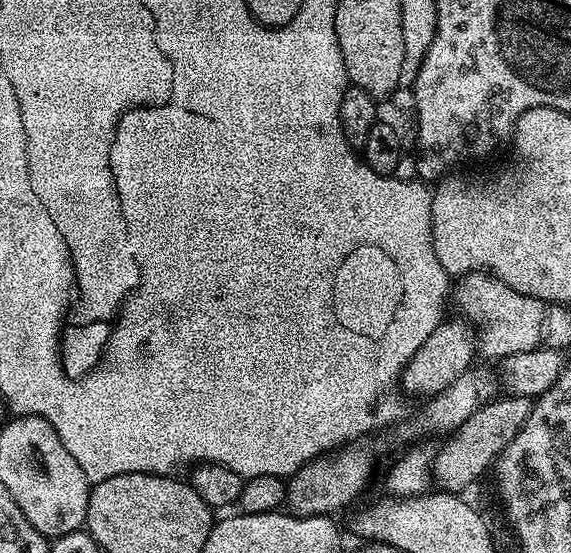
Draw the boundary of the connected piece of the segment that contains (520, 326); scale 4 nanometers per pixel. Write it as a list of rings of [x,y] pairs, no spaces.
[[[473,272],[469,276],[458,277],[456,286],[453,288],[453,304],[460,308],[462,315],[468,321],[478,325],[477,348],[480,353],[492,356],[496,362],[502,362],[513,354],[525,354],[529,350],[540,347],[543,344],[543,323],[547,313],[543,301],[533,298],[529,294],[521,294],[510,288],[505,282],[501,282],[490,272]]]

